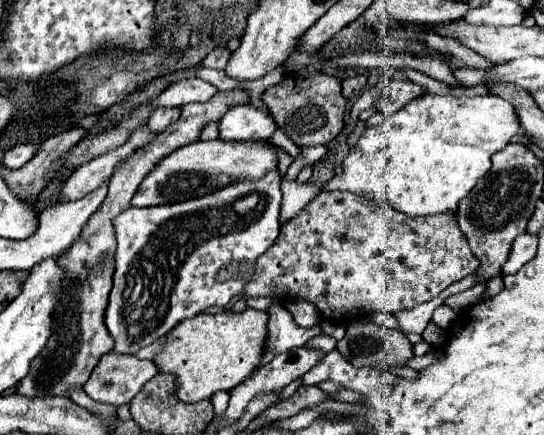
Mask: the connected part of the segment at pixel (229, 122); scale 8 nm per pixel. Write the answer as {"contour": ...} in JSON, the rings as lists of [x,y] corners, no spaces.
{"contour":[[[236,105],[230,107],[228,113],[220,119],[220,137],[230,141],[244,141],[244,139],[270,139],[276,125],[274,119],[254,109],[252,105]]]}

